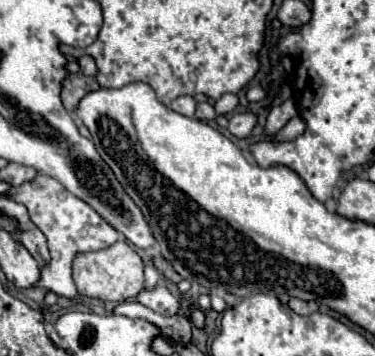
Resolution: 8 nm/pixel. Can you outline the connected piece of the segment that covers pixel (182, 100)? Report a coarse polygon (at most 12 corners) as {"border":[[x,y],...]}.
{"border":[[181,95],[171,103],[171,109],[193,117],[195,99]]}

